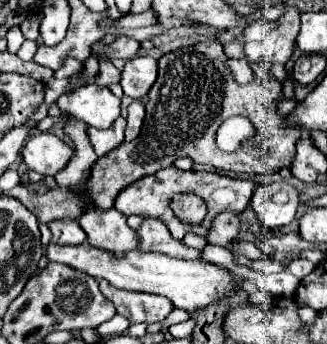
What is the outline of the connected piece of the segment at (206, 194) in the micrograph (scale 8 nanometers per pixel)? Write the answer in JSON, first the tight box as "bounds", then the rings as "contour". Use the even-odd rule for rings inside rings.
{"bounds":[115,166,257,240],"contour":[[[169,166],[169,168],[163,168],[159,172],[155,172],[153,176],[145,176],[145,178],[139,178],[137,182],[129,184],[127,188],[123,188],[117,198],[115,198],[115,208],[119,212],[123,212],[125,216],[131,216],[131,214],[139,214],[139,216],[155,216],[155,218],[161,218],[169,232],[177,238],[177,240],[183,240],[183,236],[187,232],[195,232],[195,234],[201,234],[205,236],[207,230],[209,230],[209,224],[211,224],[211,218],[219,212],[225,212],[225,210],[233,210],[233,212],[243,212],[247,208],[247,204],[251,202],[251,196],[255,192],[257,184],[249,178],[229,178],[229,176],[221,176],[221,174],[215,174],[215,172],[207,172],[207,170],[179,170],[175,166]],[[183,192],[193,192],[197,196],[201,196],[205,202],[207,202],[207,216],[201,224],[189,224],[189,222],[183,222],[179,220],[173,210],[171,210],[171,200],[175,194],[183,194]]]}

